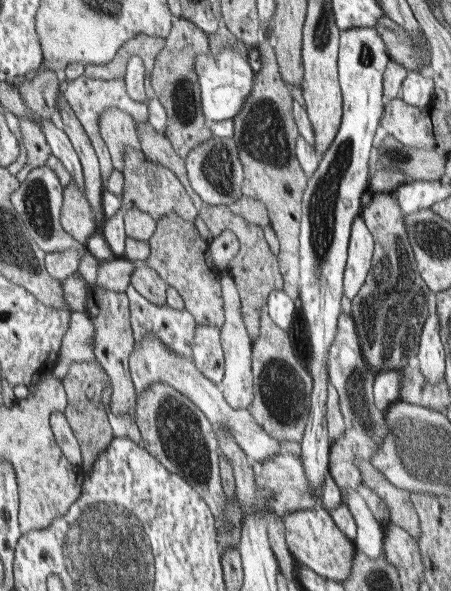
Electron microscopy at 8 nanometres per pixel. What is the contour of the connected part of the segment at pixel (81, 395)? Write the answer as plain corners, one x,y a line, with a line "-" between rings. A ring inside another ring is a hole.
97,360
72,363
68,373
61,378
68,398
64,414
77,443
80,444
80,451
82,452
81,467
84,472
90,472
96,458
109,448
114,438
111,425
109,425
109,418
105,413
105,407
103,407
103,398
101,397
106,384
103,380
107,382
109,378
105,376
105,369
103,370
102,364
-
101,371
103,371
103,376
101,376

